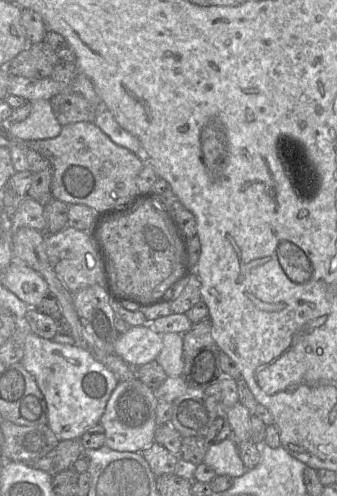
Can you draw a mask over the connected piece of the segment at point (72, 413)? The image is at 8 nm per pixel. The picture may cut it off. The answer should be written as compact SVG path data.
M30 332L25 339L21 364L35 378L46 401L47 425L60 441L80 439L86 430L99 424L107 401L119 382L117 376L96 360L90 351L76 344L62 344L45 339L33 332Z

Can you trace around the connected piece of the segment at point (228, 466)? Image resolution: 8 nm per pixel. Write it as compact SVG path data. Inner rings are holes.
M232 437L211 444L203 463L210 466L217 475L228 475L233 478L242 476L247 470L239 455L237 442Z

